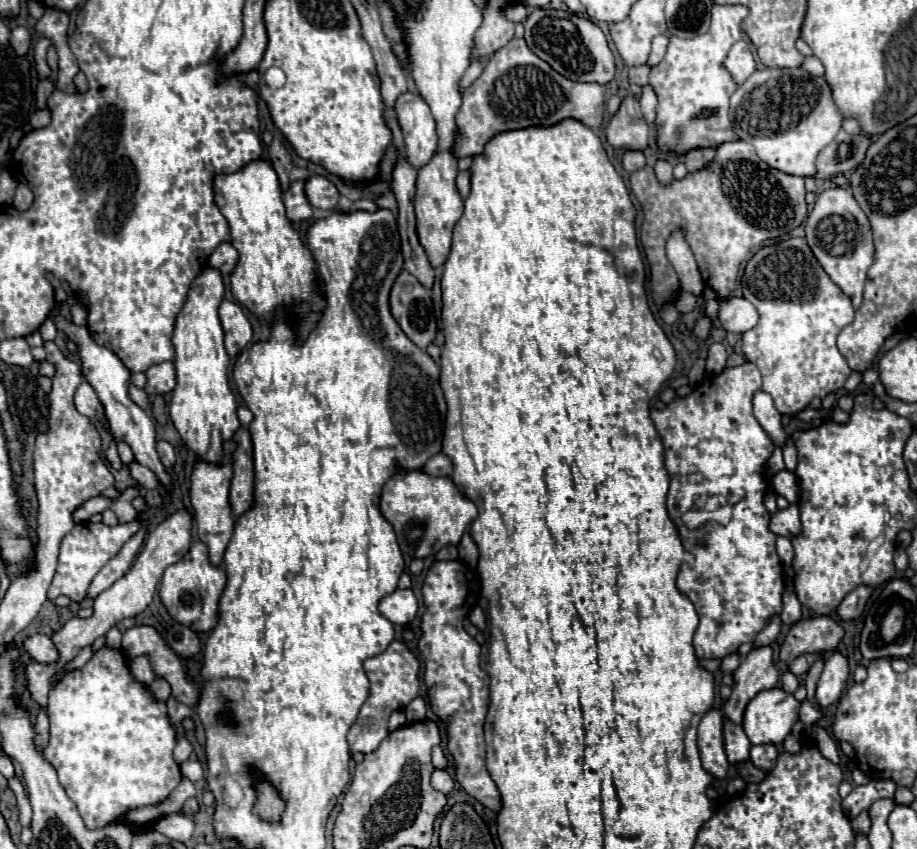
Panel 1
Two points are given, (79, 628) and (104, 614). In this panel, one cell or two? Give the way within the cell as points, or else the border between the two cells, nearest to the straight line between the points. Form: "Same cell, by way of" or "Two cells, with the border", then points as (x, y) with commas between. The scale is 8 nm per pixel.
Same cell, by way of (91, 625)

